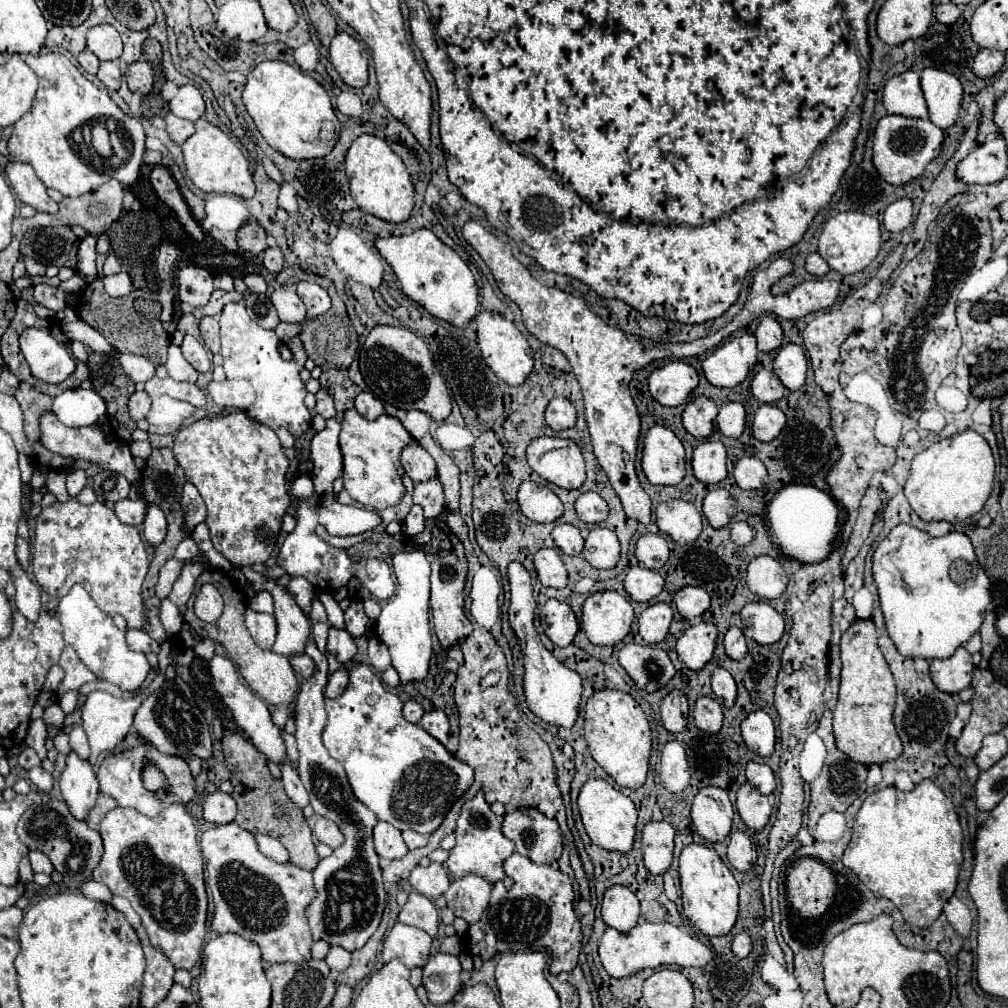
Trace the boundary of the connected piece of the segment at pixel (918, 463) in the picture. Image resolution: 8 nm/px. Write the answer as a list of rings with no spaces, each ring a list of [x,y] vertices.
[[[966,430],[946,440],[934,442],[914,456],[910,478],[904,486],[904,494],[912,510],[924,522],[946,520],[950,524],[958,524],[984,508],[992,492],[992,484],[994,484],[992,450],[980,434]]]

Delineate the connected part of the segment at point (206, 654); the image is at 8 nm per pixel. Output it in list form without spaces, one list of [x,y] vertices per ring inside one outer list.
[[[202,640],[202,642],[196,644],[194,652],[196,652],[196,656],[200,656],[204,660],[210,660],[214,656],[214,648],[216,648],[216,644],[212,640]]]

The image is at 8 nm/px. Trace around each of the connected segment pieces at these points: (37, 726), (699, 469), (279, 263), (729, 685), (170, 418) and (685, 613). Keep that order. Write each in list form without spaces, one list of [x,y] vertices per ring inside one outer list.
[[[42,718],[32,720],[24,742],[26,742],[26,746],[34,748],[34,750],[36,750],[36,754],[38,754],[42,760],[46,758],[46,746],[44,746],[46,738],[48,738],[48,732],[46,732],[46,724],[44,724],[44,720],[42,720]]]
[[[702,442],[692,456],[694,476],[704,484],[718,484],[726,478],[726,448],[722,442]]]
[[[270,246],[264,250],[264,266],[272,274],[278,274],[282,270],[284,256],[282,256],[282,250],[278,246]]]
[[[716,668],[712,672],[712,692],[714,692],[716,700],[722,706],[726,706],[726,708],[732,708],[734,706],[734,700],[736,700],[736,682],[730,676],[728,670]]]
[[[158,396],[152,402],[152,408],[148,412],[148,424],[150,434],[172,434],[176,432],[186,418],[194,414],[194,407],[188,402],[174,400],[170,396]]]
[[[686,586],[674,594],[674,604],[682,618],[696,620],[710,608],[710,596],[702,586]]]

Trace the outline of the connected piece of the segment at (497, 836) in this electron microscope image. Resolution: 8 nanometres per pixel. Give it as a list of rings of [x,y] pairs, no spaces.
[[[480,790],[472,800],[462,806],[462,814],[456,826],[456,846],[450,850],[448,860],[444,862],[444,870],[450,880],[458,880],[466,874],[478,874],[486,878],[490,884],[504,880],[502,862],[514,852],[514,842],[502,834],[502,818],[490,810],[490,804],[484,800],[484,792]]]

